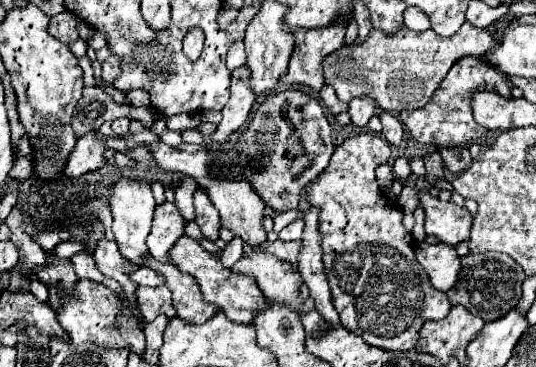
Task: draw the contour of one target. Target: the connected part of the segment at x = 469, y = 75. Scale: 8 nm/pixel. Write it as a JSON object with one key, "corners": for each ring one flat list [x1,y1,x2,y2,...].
{"corners":[[463,57,459,63,451,67,451,71,445,75,441,81,439,89,431,97,431,101,415,111,401,111,399,119,407,127,407,131,425,145,437,145,437,147,461,147,467,145,467,141,475,141,481,135,485,135,485,129,479,127,471,115,471,97,477,91,497,91,503,97,511,97,511,87,507,77,491,67,487,61,477,59,477,57]]}

